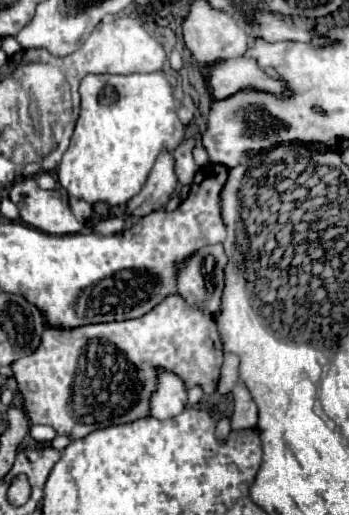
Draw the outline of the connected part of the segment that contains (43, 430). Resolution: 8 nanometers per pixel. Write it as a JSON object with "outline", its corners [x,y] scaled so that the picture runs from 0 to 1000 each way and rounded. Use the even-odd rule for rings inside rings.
{"outline":[[[100,825],[100,829],[89,829],[89,849],[106,860],[146,860],[158,852],[158,845],[163,845],[158,833],[146,833],[135,825]]]}

